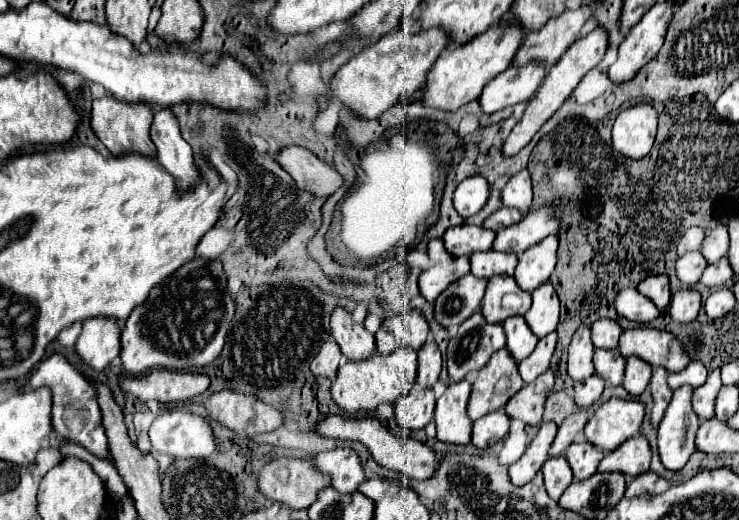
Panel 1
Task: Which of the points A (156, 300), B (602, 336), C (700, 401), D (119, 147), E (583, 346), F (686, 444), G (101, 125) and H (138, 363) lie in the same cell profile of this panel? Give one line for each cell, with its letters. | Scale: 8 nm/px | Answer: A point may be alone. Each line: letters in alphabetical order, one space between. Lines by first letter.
A H
B
C
D G
E
F

